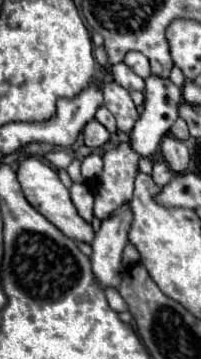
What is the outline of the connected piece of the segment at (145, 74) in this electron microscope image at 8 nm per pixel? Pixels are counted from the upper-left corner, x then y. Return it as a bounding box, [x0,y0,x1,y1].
[123,52,151,78]

